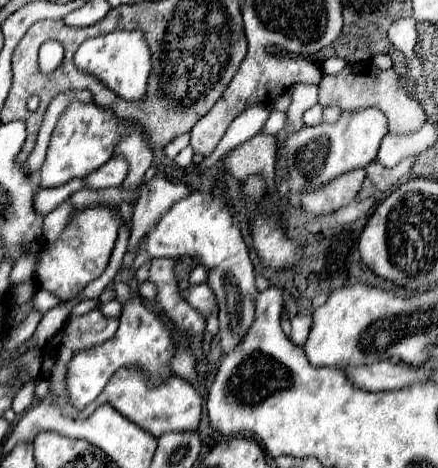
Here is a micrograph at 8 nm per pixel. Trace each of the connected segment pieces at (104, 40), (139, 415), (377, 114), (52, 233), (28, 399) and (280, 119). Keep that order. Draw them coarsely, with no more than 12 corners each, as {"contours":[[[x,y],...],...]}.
{"contours":[[[140,31],[80,45],[74,61],[128,101],[144,99],[152,59]],[[132,367],[116,371],[102,401],[154,437],[198,431],[202,395],[170,377],[148,389]],[[378,109],[302,127],[278,155],[292,199],[376,159]],[[64,201],[44,217],[44,239],[54,241],[66,227],[74,205]],[[34,381],[16,393],[12,403],[16,415],[32,405]],[[272,111],[262,133],[278,133],[288,125],[286,113]]]}

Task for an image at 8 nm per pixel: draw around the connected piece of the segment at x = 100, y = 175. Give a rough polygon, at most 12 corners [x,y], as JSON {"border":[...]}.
{"border":[[114,155],[104,167],[86,177],[92,189],[124,183],[128,163]]}

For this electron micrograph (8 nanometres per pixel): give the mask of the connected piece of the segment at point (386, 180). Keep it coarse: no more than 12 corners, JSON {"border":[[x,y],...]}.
{"border":[[414,157],[400,161],[396,167],[366,167],[368,179],[388,191],[414,165]]}

